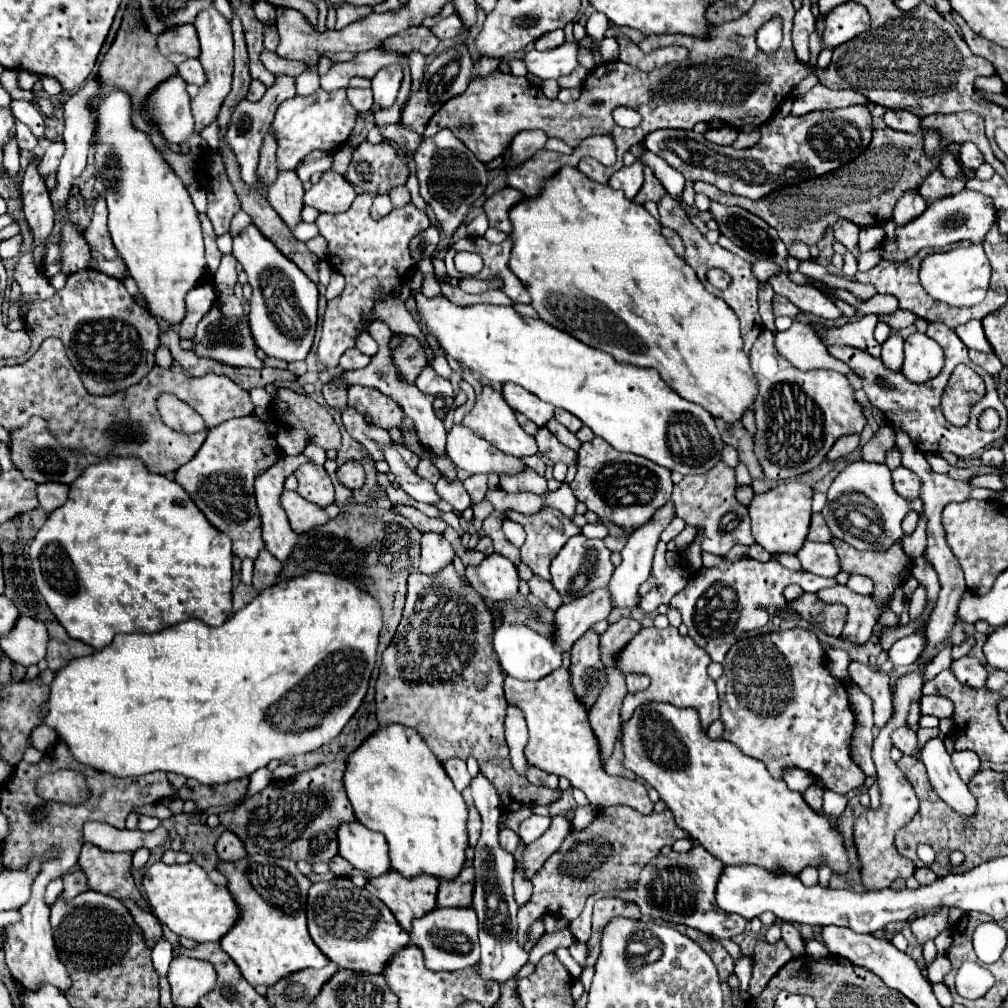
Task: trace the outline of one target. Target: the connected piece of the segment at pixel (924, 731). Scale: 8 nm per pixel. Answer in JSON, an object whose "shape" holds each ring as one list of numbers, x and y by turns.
{"shape":[[919,728,917,731,917,736,919,739,919,750,915,757,917,760,919,760,919,758,921,757,921,749,924,747,925,743,933,738,933,737,937,737,939,735,940,731,938,728,931,728,931,729,927,729,927,728]]}

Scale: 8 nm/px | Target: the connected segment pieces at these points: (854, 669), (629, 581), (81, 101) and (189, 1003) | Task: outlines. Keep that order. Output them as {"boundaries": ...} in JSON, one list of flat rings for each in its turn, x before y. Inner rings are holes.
{"boundaries":[[[851,661,849,675,853,683,857,683,873,699,875,725,883,727,885,721,891,717,891,689,889,689,887,673,875,667,863,665,859,661]],[[667,501,663,505,663,509,657,509,657,513,643,527,639,527,635,533,629,535,627,545,621,551,623,561,621,561,619,567,615,567,615,573,613,573,611,581,609,581,609,591,611,591,615,607,639,607,639,593,637,593,639,585,651,575,651,561,653,561,655,547,659,543,659,535,665,529,665,525,669,525,673,519,675,519,673,501]],[[97,79,89,81,75,95,71,95,71,99,65,103,65,135,63,135,65,137,65,155,63,155,61,165,57,169,57,183,49,191,55,213,61,213,65,209,65,203,69,199,69,191,87,165,87,153,89,153,89,145,93,141,93,131,95,131,95,117,93,117,93,111,89,109,89,101,97,95,97,83,99,83]],[[187,955,173,957,167,979,171,983,173,1003,181,1007,197,1007,199,999,211,993,217,985,213,963]]]}

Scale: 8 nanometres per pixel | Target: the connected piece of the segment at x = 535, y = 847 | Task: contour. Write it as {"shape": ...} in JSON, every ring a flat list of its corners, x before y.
{"shape":[[557,815,557,817,551,819,551,827,543,833,543,837,539,837,535,843,527,845,525,855,523,855,523,859,525,859,523,867,525,867,527,879,531,879,531,875,535,875,541,869,541,865,553,853,557,853,557,849,561,847,561,843,569,835,569,831,571,831,571,821]]}

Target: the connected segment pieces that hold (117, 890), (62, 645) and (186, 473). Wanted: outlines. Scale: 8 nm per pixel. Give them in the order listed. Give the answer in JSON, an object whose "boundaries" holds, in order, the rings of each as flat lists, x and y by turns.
{"boundaries":[[[85,843,77,865,87,875,89,889,117,899,133,899,139,907,149,910,131,874,132,858,131,853,103,851]],[[45,621,49,631,49,645,47,645,47,663,51,671,57,671,65,665,65,661,73,657,83,657,93,653,93,649,77,639,71,639,59,621]],[[255,415,229,419,211,429,207,439,213,443,205,443,189,463,177,469,175,481,189,493,189,497,203,511,209,523,231,537,235,555,239,555,241,559,255,559,265,543,261,539,259,511,253,497,253,477,267,465,271,467,277,461,277,441,265,429,263,421,259,421,259,417]]]}

